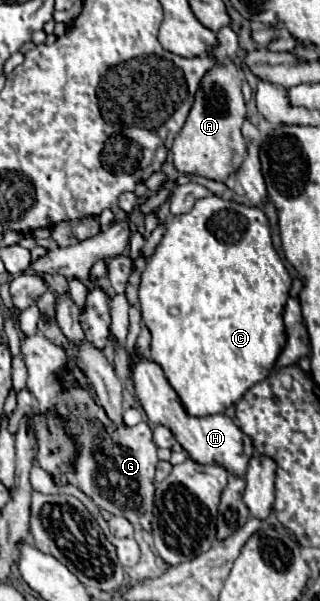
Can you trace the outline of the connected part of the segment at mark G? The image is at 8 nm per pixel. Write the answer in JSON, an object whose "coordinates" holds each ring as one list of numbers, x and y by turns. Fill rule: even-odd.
{"coordinates":[[20,333,20,357,28,369,28,389,40,403,40,411,56,411,68,423,68,431,76,437,80,445,80,455,74,465,74,475,80,489,92,497,92,501,112,513,122,515,130,523,140,523,150,529,152,505,154,505,154,469,158,465,156,445,152,441,152,429,148,423,138,423,136,427,118,429,106,413,96,405,86,389,64,389,60,383,60,371,66,367,68,359,60,347,48,341,44,335,24,335]]}

